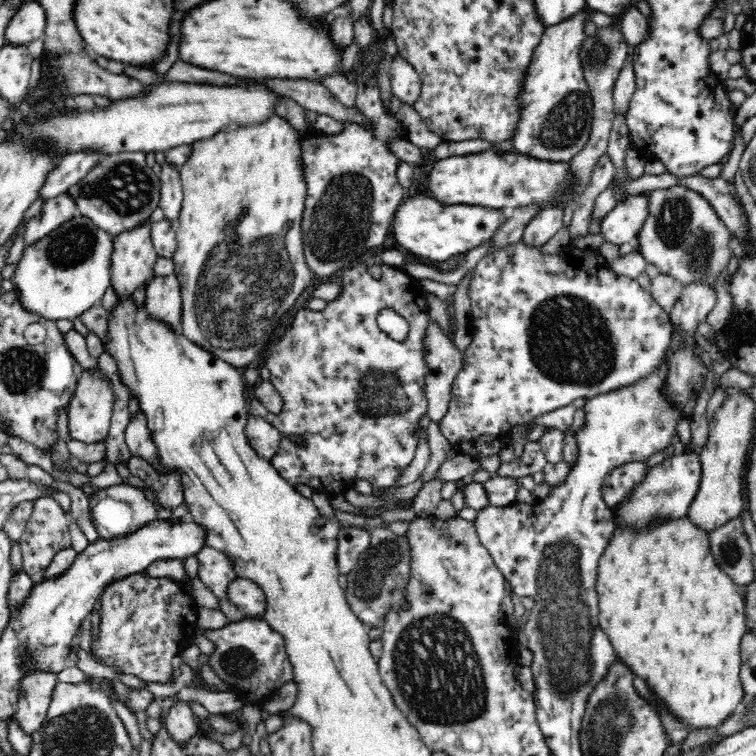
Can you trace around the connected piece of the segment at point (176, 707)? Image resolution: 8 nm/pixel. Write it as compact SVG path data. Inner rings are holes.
M176 699L169 708L165 729L180 744L184 744L186 740L201 732L200 726L194 723L194 712L190 704L180 699Z

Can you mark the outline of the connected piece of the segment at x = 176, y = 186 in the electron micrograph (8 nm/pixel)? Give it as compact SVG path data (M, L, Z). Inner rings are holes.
M164 162L160 172L159 207L165 218L176 221L183 201L183 184L179 175L179 167L171 162Z

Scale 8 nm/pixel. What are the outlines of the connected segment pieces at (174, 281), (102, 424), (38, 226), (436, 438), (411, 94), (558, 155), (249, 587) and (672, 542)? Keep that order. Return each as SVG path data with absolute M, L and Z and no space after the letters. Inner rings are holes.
M174 273L154 277L147 284L143 305L152 318L169 324L178 334L183 334L180 328L180 316L182 316L180 283Z
M101 370L94 372L94 374L83 372L79 377L74 397L69 403L67 426L72 444L88 446L105 440L110 428L113 404L114 390L112 389L112 382L104 376Z
M68 193L61 194L56 198L48 199L43 203L39 213L31 218L24 232L25 244L34 244L40 238L50 234L77 215L74 199L68 197Z
M430 420L426 433L428 437L428 449L430 449L430 454L428 462L426 462L426 468L420 478L418 478L422 484L422 487L424 484L430 482L430 480L436 478L441 465L447 460L450 451L453 450L451 444L439 430L438 422Z
M398 54L391 60L389 74L393 96L413 107L420 98L423 85L416 69Z
M586 7L576 16L545 29L538 46L534 48L518 92L520 120L516 122L514 137L509 139L512 153L541 161L568 163L588 144L593 102L578 55L584 42L584 22L588 22L588 10Z
M237 577L230 582L228 588L226 588L226 599L249 618L260 617L265 612L266 595L251 580Z
M690 517L679 518L672 521L656 523L647 531L630 531L617 527L613 532L613 537L602 553L599 560L596 590L599 600L599 620L601 629L609 638L614 647L617 658L632 671L633 677L640 676L648 687L654 691L656 700L663 704L665 708L678 719L688 732L699 731L700 729L717 729L727 718L729 718L740 702L742 703L746 694L741 681L741 640L748 631L746 628L746 618L744 611L744 599L740 592L740 587L734 585L732 579L724 574L724 571L716 565L714 557L708 549L709 533L698 529Z

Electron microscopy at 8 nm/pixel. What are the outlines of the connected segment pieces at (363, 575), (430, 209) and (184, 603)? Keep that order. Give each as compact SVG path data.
M388 526L369 529L368 548L358 556L356 566L346 575L347 586L344 590L346 603L353 609L353 614L368 629L381 627L390 606L406 606L404 590L410 578L410 545L406 535L392 532Z
M416 192L398 207L392 230L397 243L428 260L444 262L454 255L467 254L485 242L490 242L498 227L506 222L509 211L470 204L442 204L428 195Z
M136 573L113 582L97 600L95 607L100 615L98 636L92 640L88 654L98 663L111 668L113 672L134 674L146 682L173 684L174 670L172 658L181 654L185 648L195 642L198 604L192 595L186 592L183 584L169 577L150 577Z

